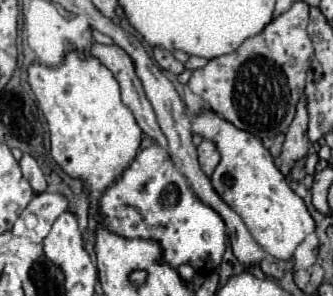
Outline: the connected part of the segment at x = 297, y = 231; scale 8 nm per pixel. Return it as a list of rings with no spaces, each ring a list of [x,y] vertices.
[[[205,108],[201,114],[191,118],[191,130],[201,138],[211,140],[221,154],[221,162],[211,174],[215,192],[243,218],[249,234],[267,254],[279,260],[289,260],[303,238],[315,230],[315,220],[305,202],[291,190],[281,170],[273,164],[273,156],[263,142],[229,124],[211,108]]]

